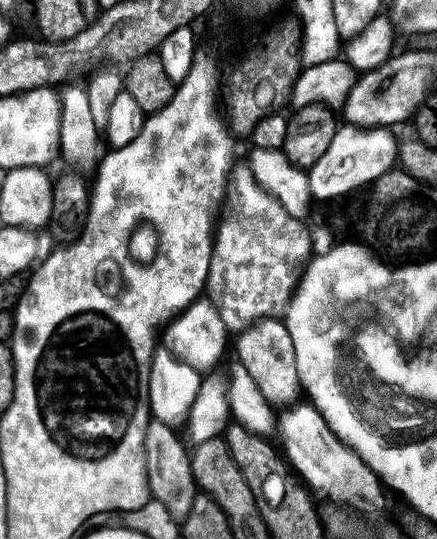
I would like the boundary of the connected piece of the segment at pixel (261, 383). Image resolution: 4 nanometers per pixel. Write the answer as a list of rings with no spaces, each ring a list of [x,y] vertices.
[[[278,318],[259,320],[247,327],[250,329],[241,336],[238,342],[236,358],[254,378],[254,383],[260,388],[263,398],[269,405],[286,404],[282,406],[290,406],[297,401],[301,391],[298,368],[300,348],[297,348],[289,328],[280,321],[281,319]]]

